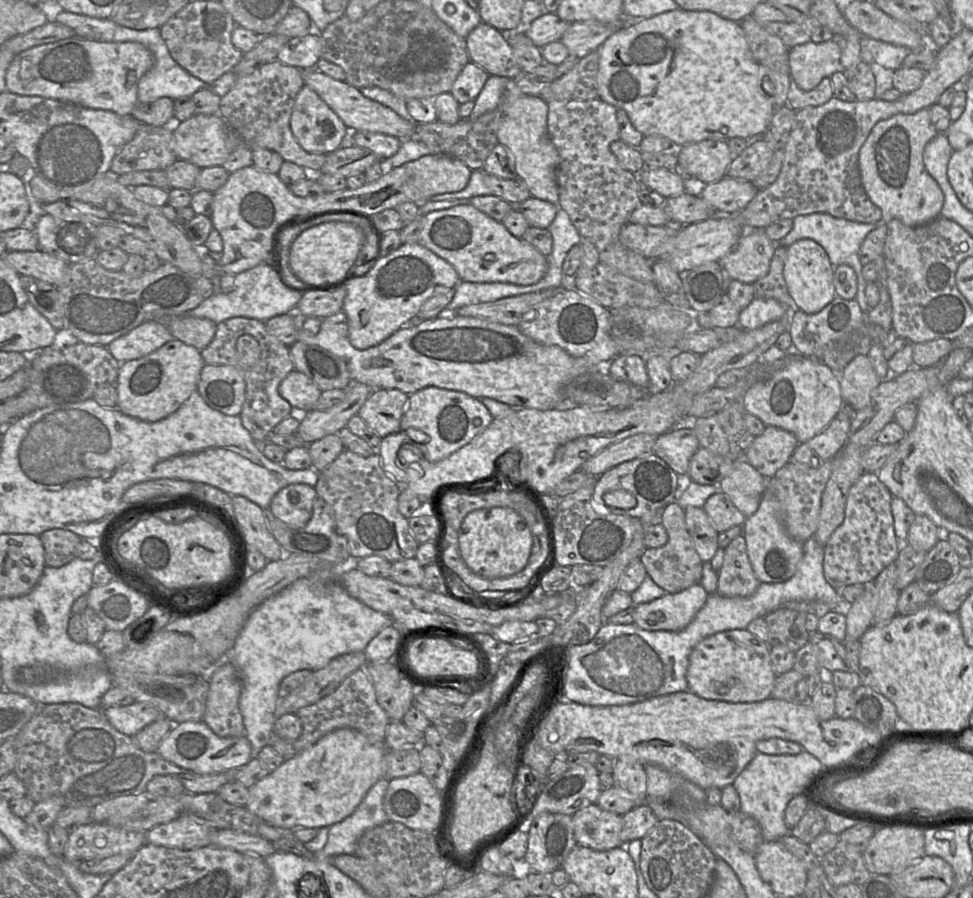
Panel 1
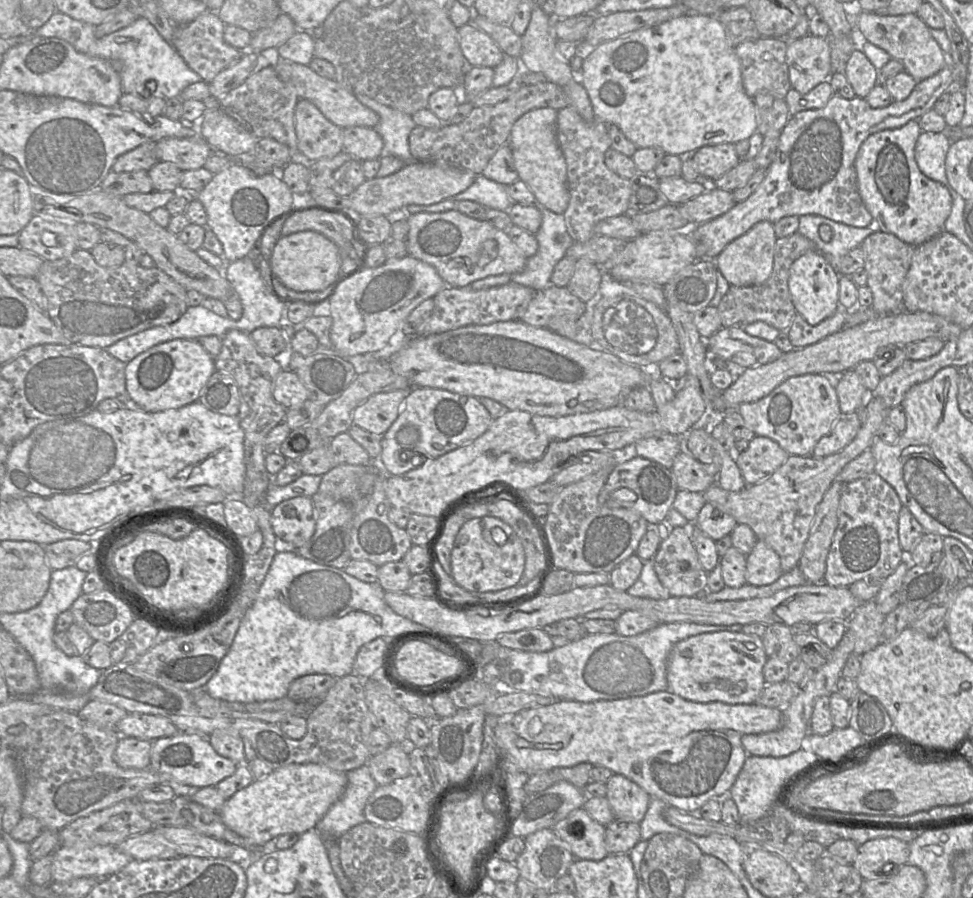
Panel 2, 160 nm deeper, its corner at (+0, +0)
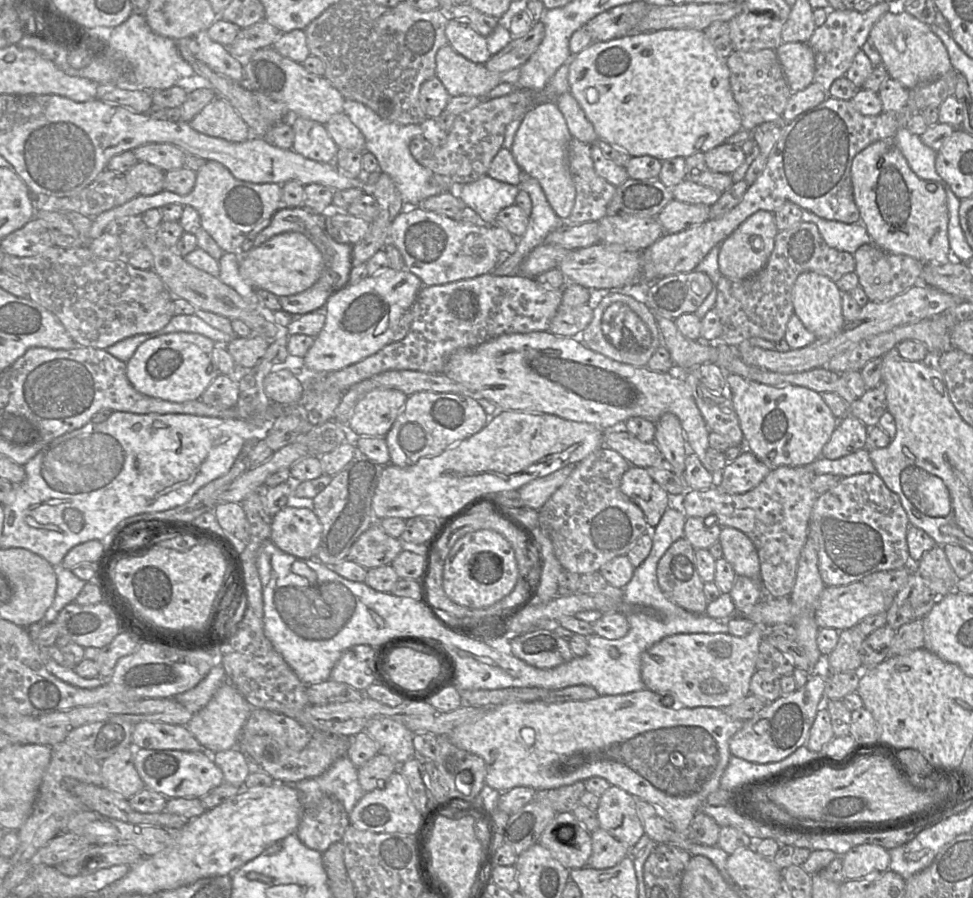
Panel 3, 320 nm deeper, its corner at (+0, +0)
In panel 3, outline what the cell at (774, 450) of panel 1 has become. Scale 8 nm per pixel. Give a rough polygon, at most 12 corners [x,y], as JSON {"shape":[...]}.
{"shape":[[752,452],[727,463],[714,486],[743,494],[770,471]]}

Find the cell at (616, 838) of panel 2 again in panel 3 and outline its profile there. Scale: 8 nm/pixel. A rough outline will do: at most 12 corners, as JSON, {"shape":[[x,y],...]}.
{"shape":[[601,828],[591,833],[586,866],[611,868],[629,847]]}

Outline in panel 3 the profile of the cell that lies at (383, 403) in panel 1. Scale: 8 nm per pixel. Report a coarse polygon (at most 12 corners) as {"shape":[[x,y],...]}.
{"shape":[[368,392],[347,427],[351,436],[385,437],[407,395]]}

